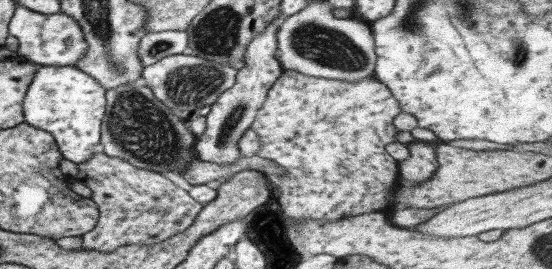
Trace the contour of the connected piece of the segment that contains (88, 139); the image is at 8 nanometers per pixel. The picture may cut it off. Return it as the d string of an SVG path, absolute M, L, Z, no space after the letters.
M39 66L23 102L25 122L51 133L58 151L73 163L87 161L100 148L100 127L106 112L106 89L75 66Z

